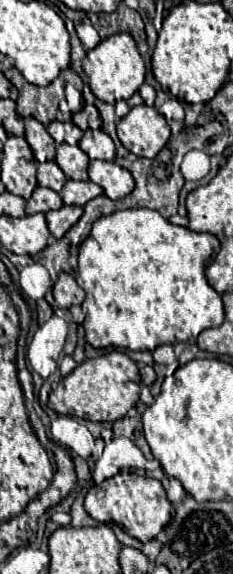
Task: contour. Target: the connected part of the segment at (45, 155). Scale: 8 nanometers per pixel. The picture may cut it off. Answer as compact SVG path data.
M33 117L25 119L25 139L27 139L29 147L33 149L33 155L35 155L35 159L39 163L55 159L55 147L57 147L57 143L51 139L51 135L43 127L43 123L39 123Z

